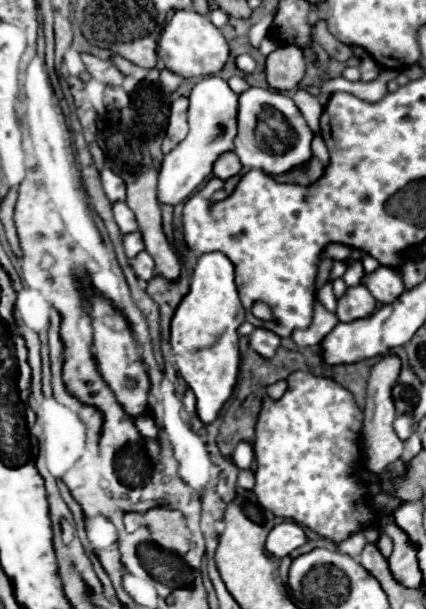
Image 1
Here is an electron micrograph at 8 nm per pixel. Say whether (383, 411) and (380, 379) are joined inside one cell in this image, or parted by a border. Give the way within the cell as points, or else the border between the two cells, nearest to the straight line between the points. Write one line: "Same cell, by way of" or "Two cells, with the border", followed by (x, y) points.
Same cell, by way of (380, 395)

